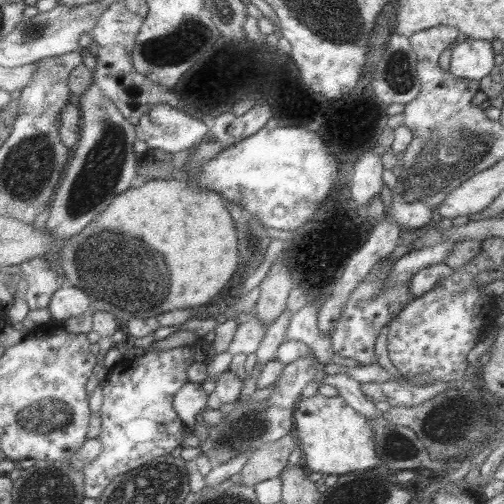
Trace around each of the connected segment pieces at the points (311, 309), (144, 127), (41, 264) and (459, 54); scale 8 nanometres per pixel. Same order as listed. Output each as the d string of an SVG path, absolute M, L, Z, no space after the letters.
M307 303L298 311L292 313L287 324L287 331L283 340L297 340L303 342L313 350L316 360L320 364L329 364L333 356L331 343L327 335L321 335L317 329L316 316L318 315L318 304Z
M160 104L138 120L135 132L137 140L143 140L148 148L161 148L165 152L175 154L175 152L193 148L206 135L208 127L208 122L196 118L195 114Z
M33 258L19 266L21 282L27 283L24 299L30 308L45 307L54 290L66 283L63 276L51 271L42 258Z
M465 39L451 50L448 71L460 79L479 80L495 67L491 41Z

